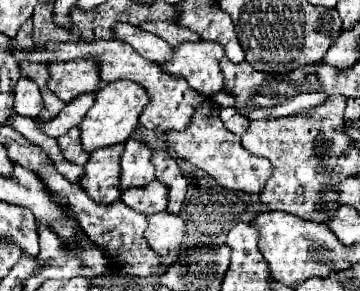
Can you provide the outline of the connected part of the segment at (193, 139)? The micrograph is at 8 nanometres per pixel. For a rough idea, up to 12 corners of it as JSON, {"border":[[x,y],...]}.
{"border":[[218,106],[164,140],[228,190],[260,194],[272,164],[244,150]]}

